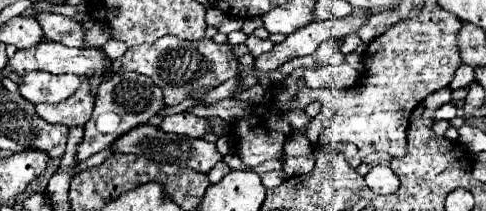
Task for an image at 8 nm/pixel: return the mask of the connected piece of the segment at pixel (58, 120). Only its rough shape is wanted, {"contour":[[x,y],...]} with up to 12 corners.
{"contour":[[89,78],[59,104],[37,104],[49,124],[83,126],[93,112]]}

